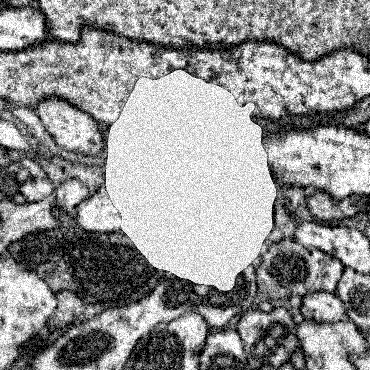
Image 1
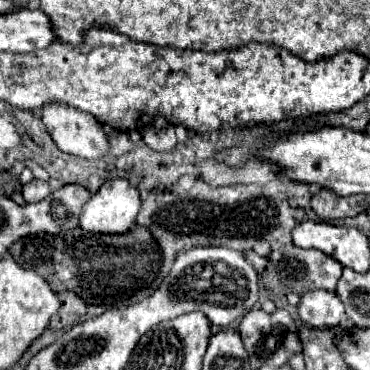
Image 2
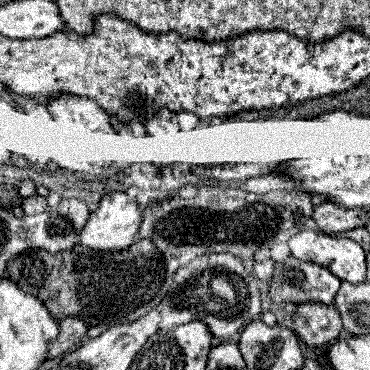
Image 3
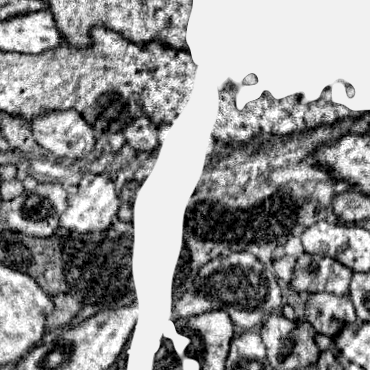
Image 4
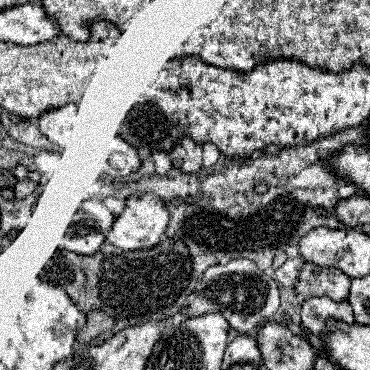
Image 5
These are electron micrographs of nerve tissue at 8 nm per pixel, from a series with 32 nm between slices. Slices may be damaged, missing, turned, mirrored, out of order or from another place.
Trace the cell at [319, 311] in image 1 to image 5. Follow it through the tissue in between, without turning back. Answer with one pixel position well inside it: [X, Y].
[316, 311]

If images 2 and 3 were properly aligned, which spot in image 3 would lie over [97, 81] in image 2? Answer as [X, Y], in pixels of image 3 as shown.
[99, 68]

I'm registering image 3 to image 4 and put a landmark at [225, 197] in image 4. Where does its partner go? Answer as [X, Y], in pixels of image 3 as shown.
[206, 202]

